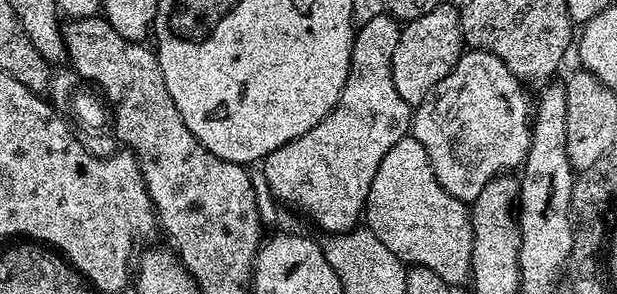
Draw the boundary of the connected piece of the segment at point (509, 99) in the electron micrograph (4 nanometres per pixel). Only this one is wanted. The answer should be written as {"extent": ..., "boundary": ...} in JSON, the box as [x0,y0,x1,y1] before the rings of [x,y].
{"extent":[410,50,534,205],"boundary":[[[468,50],[460,55],[454,70],[450,70],[450,74],[442,78],[438,86],[434,86],[432,95],[427,96],[421,104],[415,105],[410,134],[418,138],[418,142],[422,142],[430,166],[446,194],[471,205],[472,201],[478,198],[478,194],[482,194],[486,182],[523,165],[529,150],[532,149],[534,115],[534,104],[530,96],[528,100],[527,91],[529,92],[529,89],[524,81],[510,74],[502,58],[489,52]]]}

